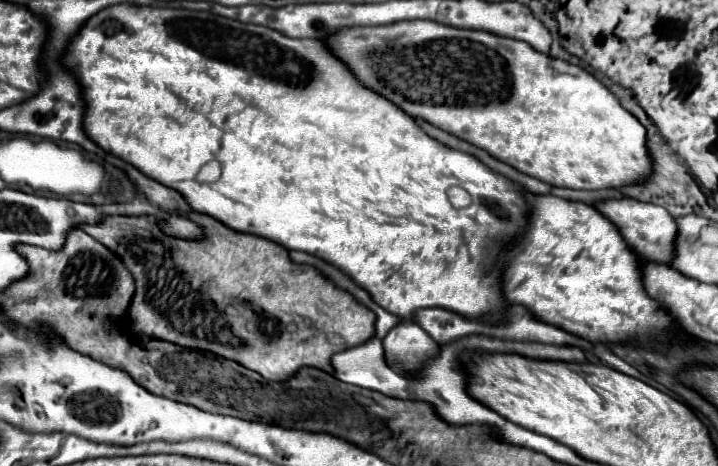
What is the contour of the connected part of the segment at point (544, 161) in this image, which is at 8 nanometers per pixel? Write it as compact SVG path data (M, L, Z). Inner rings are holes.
M425 19L375 27L345 27L327 35L323 41L363 87L367 85L367 89L383 95L409 117L423 119L453 133L517 171L549 185L589 191L621 187L641 181L651 169L645 127L619 105L617 97L585 69L543 55L525 41L487 31L455 29Z

